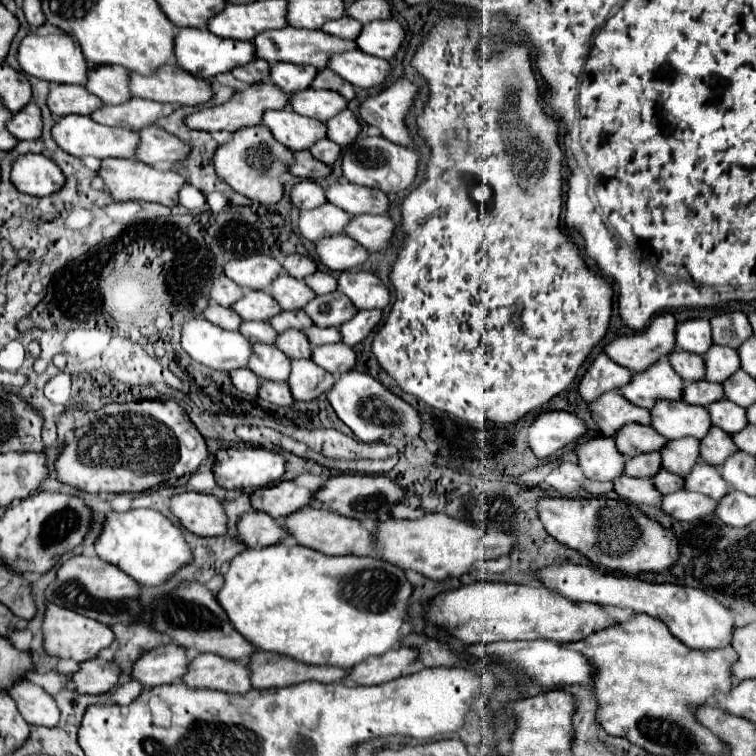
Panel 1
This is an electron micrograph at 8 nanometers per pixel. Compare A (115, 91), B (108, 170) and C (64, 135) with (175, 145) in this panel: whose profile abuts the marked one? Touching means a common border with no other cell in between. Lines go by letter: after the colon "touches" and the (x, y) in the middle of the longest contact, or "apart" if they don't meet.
A: apart
B: touches (147, 163)
C: touches (137, 144)

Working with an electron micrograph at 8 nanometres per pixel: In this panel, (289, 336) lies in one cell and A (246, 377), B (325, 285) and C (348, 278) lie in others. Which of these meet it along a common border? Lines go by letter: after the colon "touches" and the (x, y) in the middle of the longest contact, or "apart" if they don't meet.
A: apart
B: apart
C: apart

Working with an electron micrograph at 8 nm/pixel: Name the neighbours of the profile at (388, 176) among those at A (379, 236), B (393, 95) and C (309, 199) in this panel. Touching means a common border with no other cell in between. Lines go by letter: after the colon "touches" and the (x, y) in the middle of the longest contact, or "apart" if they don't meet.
A: apart
B: touches (391, 141)
C: apart

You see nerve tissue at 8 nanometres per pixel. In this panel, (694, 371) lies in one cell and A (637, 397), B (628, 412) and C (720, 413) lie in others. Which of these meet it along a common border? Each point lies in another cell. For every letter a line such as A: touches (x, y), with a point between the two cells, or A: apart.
A: touches (674, 370)
B: apart
C: apart

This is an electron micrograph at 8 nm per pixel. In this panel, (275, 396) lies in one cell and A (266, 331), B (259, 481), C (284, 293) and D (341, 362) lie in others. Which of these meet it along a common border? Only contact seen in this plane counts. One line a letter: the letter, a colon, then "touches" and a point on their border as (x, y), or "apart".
A: apart
B: apart
C: apart
D: apart

